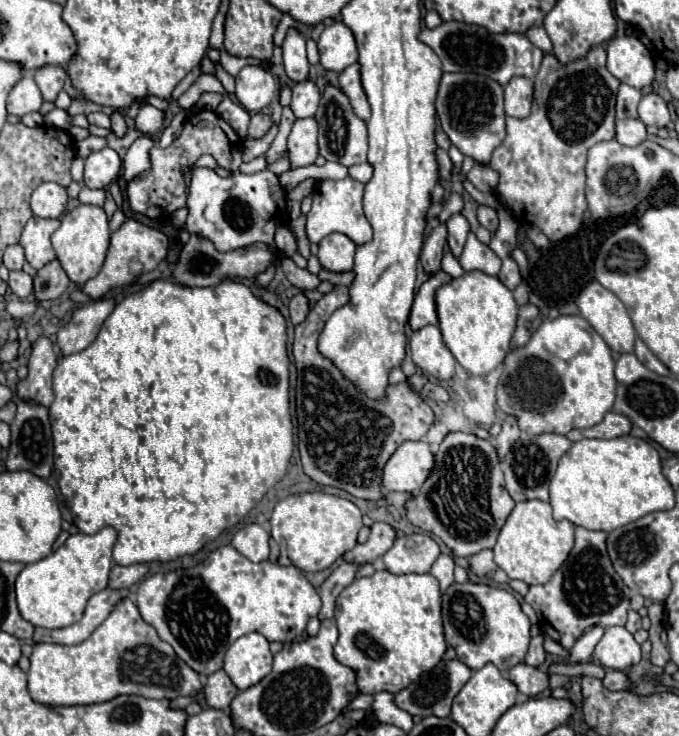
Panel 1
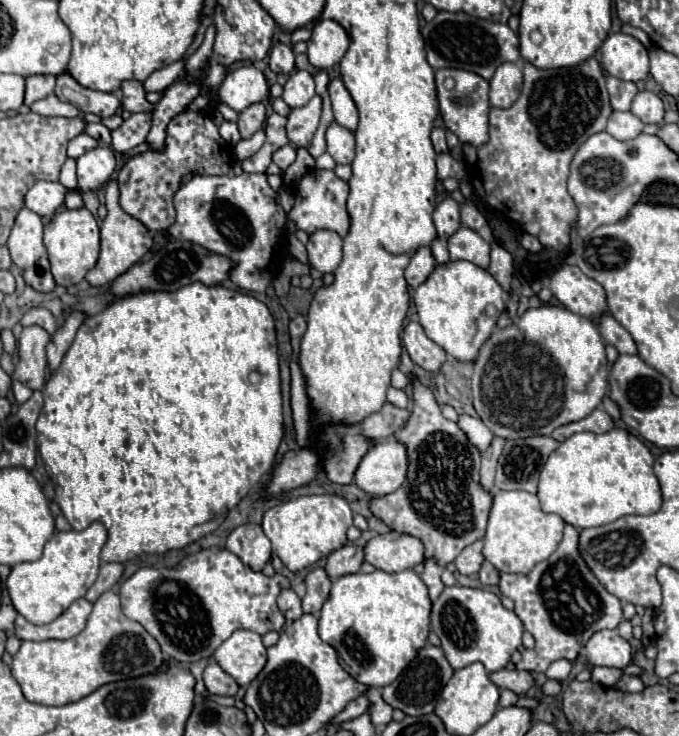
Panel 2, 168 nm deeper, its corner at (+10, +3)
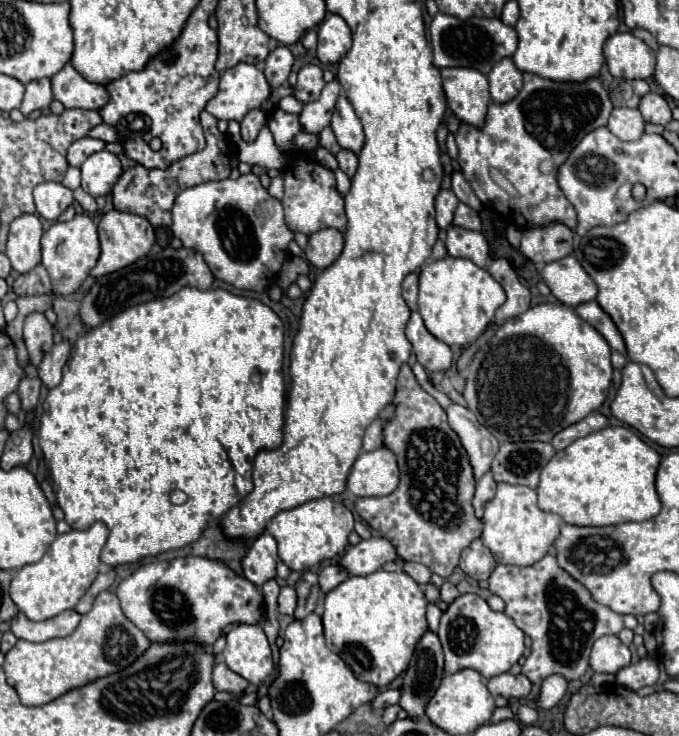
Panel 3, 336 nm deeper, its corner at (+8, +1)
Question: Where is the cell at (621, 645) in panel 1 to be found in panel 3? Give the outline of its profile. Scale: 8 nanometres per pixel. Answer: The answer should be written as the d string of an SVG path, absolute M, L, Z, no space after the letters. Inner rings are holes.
M602 636L594 642L590 654L590 666L594 672L616 674L620 668L630 664L630 650L618 636Z

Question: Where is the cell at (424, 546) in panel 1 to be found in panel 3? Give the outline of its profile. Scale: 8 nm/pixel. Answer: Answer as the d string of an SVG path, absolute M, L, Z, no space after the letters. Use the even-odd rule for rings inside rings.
M372 536L370 540L360 540L356 546L350 546L342 556L340 566L352 576L366 576L380 570L386 562L398 562L396 546L384 536Z

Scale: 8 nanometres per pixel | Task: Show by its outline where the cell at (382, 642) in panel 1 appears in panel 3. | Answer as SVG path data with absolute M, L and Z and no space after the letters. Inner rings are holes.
M376 570L368 576L350 576L326 594L322 614L326 646L352 668L358 680L384 688L406 670L418 640L428 632L426 604L422 586L406 572Z

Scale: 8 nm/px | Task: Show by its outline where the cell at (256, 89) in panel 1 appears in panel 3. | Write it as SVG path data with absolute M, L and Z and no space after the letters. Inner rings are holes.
M238 64L220 76L220 88L204 110L210 112L214 118L240 122L250 110L260 108L268 100L268 96L270 96L270 84L264 78L264 74L254 64Z

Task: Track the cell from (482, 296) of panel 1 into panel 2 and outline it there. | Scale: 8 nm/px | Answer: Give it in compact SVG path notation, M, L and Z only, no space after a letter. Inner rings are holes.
M456 260L438 264L434 272L414 290L414 304L420 312L420 324L440 348L458 360L472 362L478 348L488 340L498 316L506 310L502 286L472 262Z

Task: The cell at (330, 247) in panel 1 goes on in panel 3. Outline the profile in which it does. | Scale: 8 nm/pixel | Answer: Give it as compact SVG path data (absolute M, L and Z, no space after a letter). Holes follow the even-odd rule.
M326 228L326 230L318 230L316 234L310 236L304 252L312 266L328 268L328 266L332 266L332 262L336 262L342 248L344 248L342 234L334 228Z

